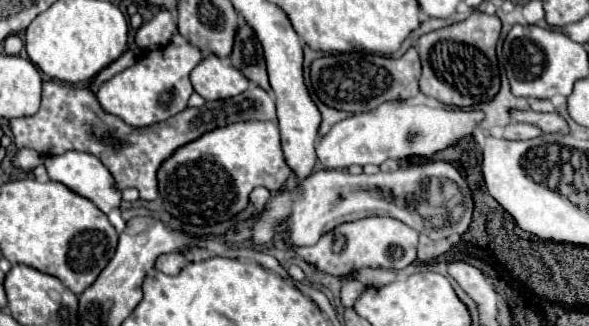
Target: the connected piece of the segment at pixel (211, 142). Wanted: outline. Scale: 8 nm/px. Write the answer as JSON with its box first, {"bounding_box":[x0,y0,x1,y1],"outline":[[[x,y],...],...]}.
{"bounding_box":[157,122,289,226],"outline":[[[235,122],[177,148],[157,170],[157,188],[163,208],[181,224],[213,226],[241,214],[253,188],[265,186],[277,192],[287,178],[289,166],[281,152],[277,124]]]}

